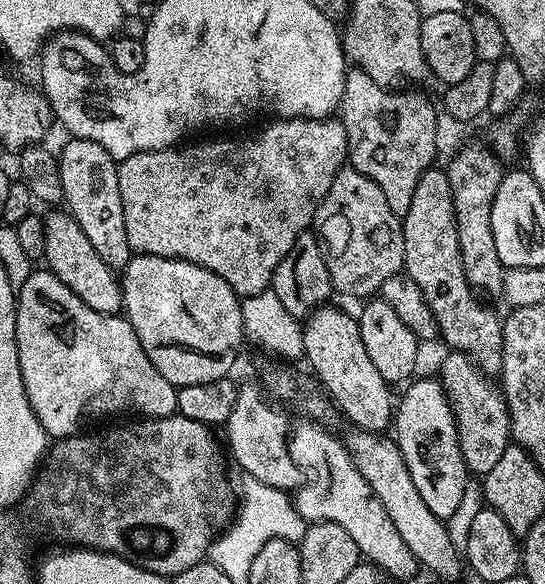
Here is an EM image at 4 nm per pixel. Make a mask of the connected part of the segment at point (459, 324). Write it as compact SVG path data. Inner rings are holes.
M444 167L429 168L419 178L419 186L415 186L415 198L411 198L411 210L407 210L407 214L402 219L401 229L405 251L403 271L405 275L412 278L415 286L419 286L427 306L431 306L440 339L442 341L445 339L452 351L461 352L468 360L473 361L486 377L500 377L503 366L503 320L500 315L497 317L487 305L477 301L478 293L463 274L463 258L459 254L459 234L455 226L451 182L449 173Z

